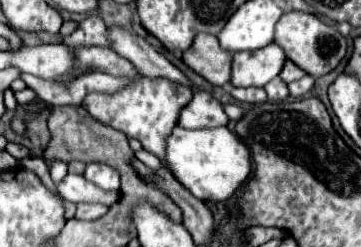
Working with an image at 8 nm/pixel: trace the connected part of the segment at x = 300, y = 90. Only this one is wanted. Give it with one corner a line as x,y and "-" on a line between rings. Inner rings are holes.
303,76
301,80
289,84
289,94
291,94
293,98
301,98
301,96
305,96
305,94
313,88
313,84
315,84
315,80
313,80
311,76

